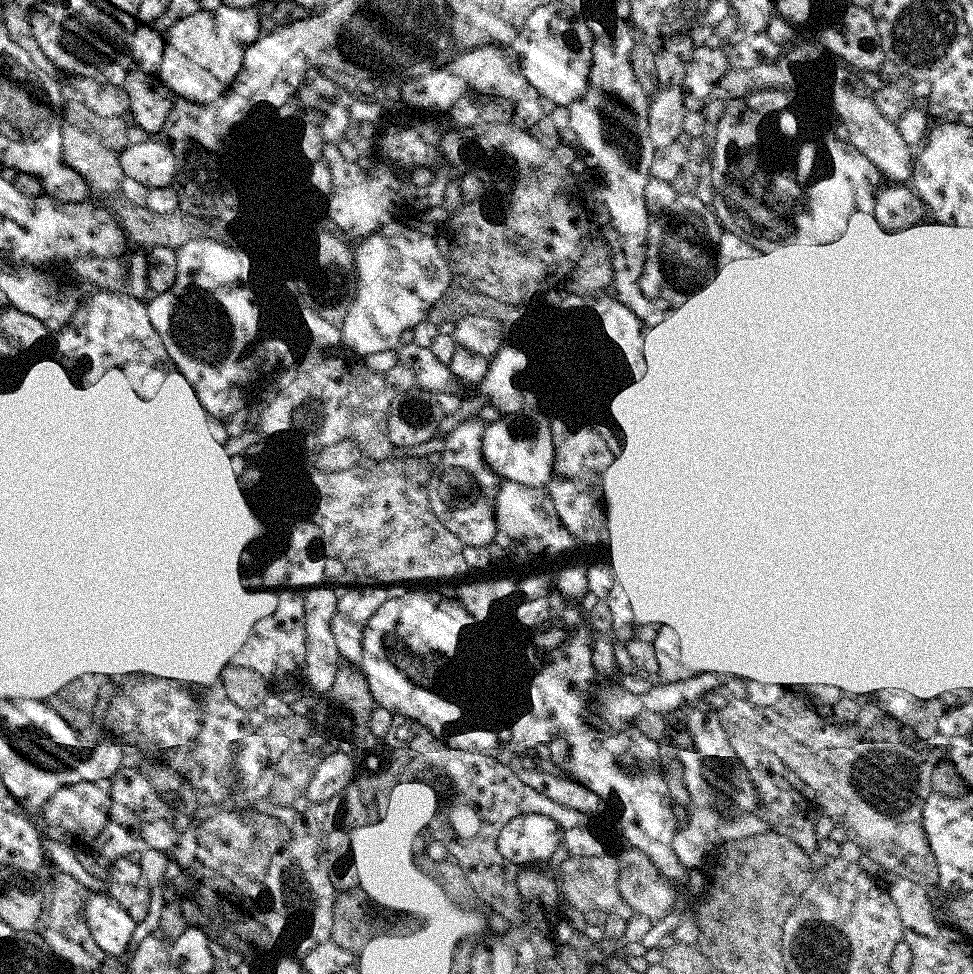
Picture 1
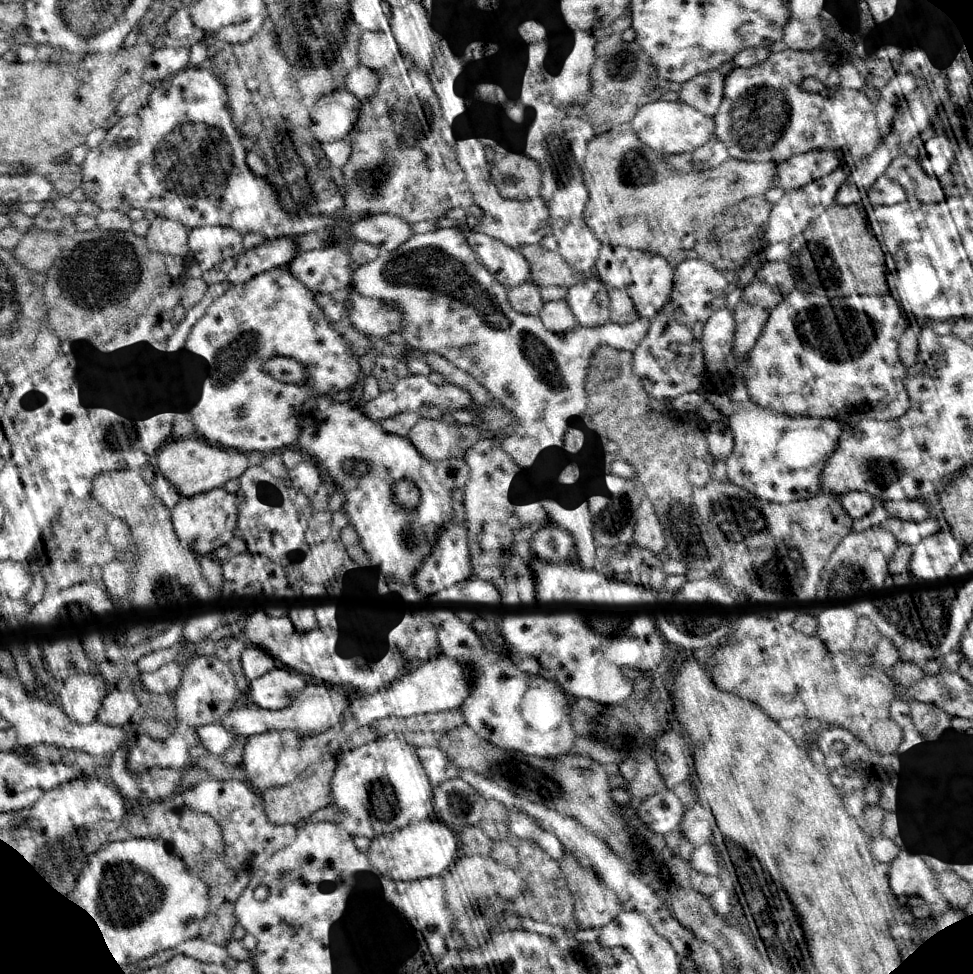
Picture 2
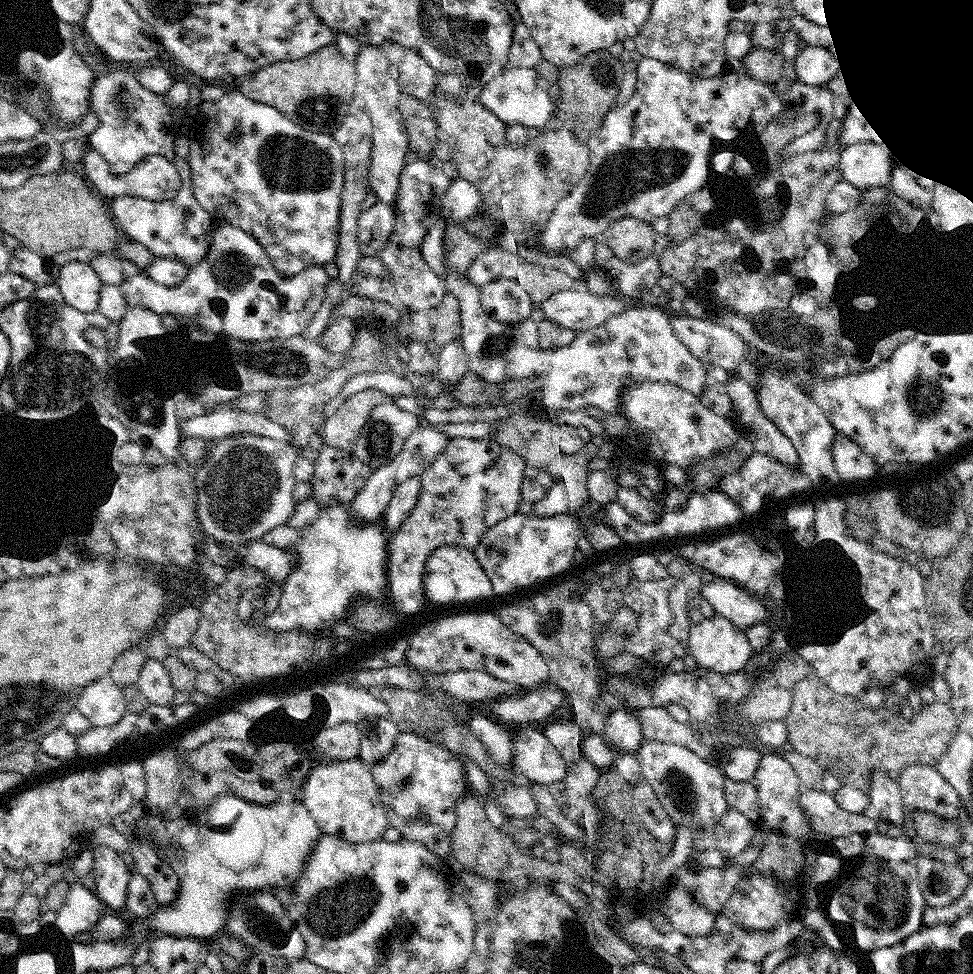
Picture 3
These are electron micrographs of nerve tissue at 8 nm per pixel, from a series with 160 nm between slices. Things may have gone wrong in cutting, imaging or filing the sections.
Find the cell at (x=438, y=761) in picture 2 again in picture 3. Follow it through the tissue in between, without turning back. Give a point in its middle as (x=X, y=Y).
(x=379, y=736)

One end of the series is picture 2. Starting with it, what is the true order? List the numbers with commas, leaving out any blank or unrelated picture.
2, 3, 1

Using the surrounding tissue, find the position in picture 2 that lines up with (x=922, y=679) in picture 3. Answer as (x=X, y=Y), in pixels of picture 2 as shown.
(x=16, y=426)

